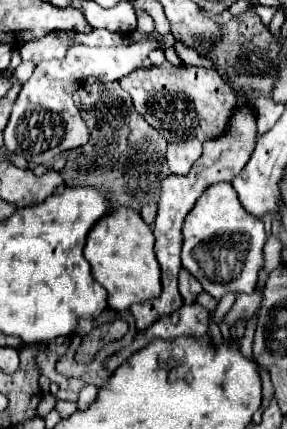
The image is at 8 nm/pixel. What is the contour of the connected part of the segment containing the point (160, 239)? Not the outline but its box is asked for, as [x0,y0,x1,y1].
[130,105,256,331]

